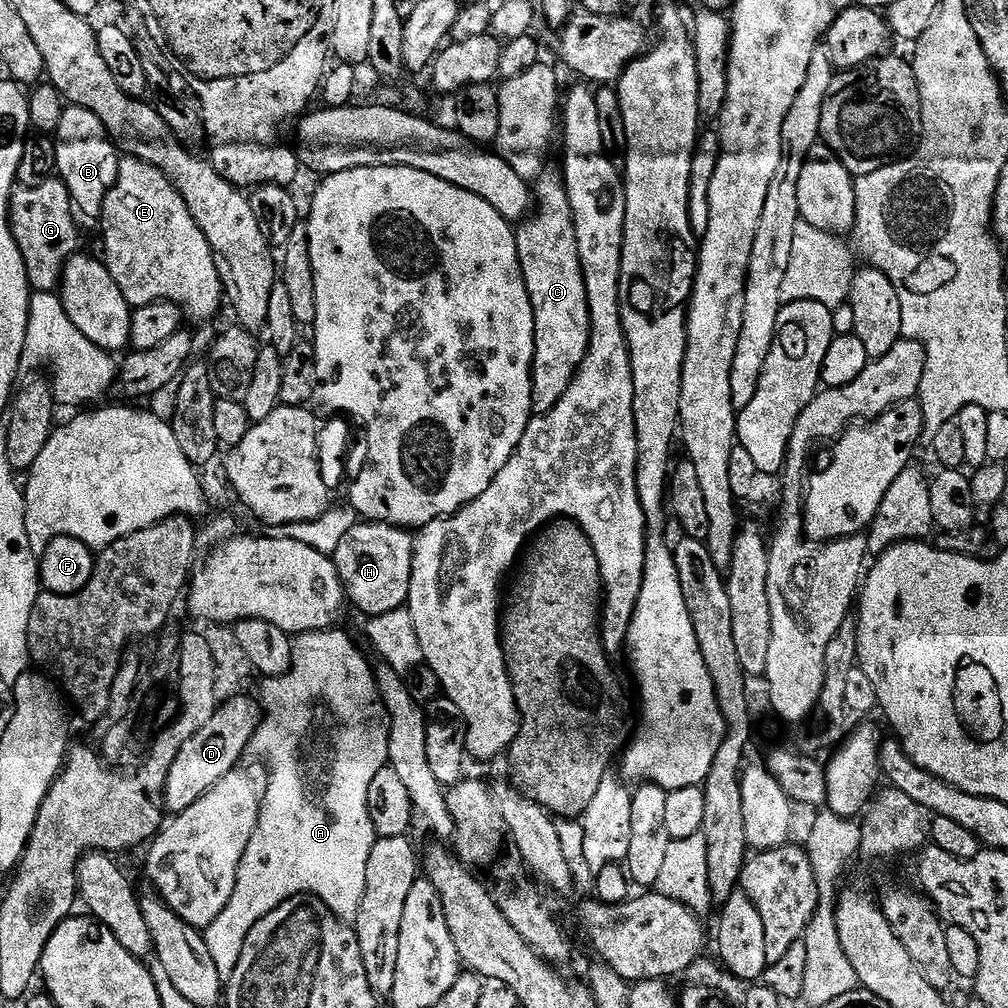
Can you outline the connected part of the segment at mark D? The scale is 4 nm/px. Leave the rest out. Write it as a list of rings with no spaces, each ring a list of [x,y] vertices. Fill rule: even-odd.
[[[245,694],[221,703],[213,718],[182,746],[177,758],[172,760],[164,787],[164,806],[169,813],[175,814],[186,810],[186,806],[194,806],[194,802],[198,802],[198,798],[202,798],[202,794],[206,794],[206,790],[214,786],[214,782],[236,771],[262,718],[259,703],[255,703],[250,697],[251,695]]]

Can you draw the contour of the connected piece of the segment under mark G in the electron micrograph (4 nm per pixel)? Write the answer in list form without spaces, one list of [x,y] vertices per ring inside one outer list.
[[[59,178],[42,182],[42,186],[27,188],[17,184],[10,194],[8,224],[14,234],[14,242],[22,254],[28,283],[32,292],[55,293],[60,283],[64,263],[77,255],[80,232],[76,229],[77,213],[66,186]]]

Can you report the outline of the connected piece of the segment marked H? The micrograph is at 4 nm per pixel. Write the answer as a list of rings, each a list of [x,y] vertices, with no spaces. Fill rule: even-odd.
[[[358,522],[351,527],[332,554],[347,601],[368,618],[405,607],[413,572],[414,544],[415,537],[396,525]]]

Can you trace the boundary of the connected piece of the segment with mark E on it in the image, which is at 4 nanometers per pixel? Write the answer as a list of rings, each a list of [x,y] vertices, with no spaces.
[[[125,155],[117,170],[116,181],[104,199],[98,223],[104,231],[103,262],[133,309],[152,304],[155,300],[168,300],[179,306],[187,319],[189,316],[192,320],[208,320],[219,310],[220,304],[222,308],[224,287],[214,266],[210,242],[206,242],[206,234],[198,230],[198,222],[194,222],[182,194],[178,194],[176,187],[157,168],[142,162],[137,156]]]

